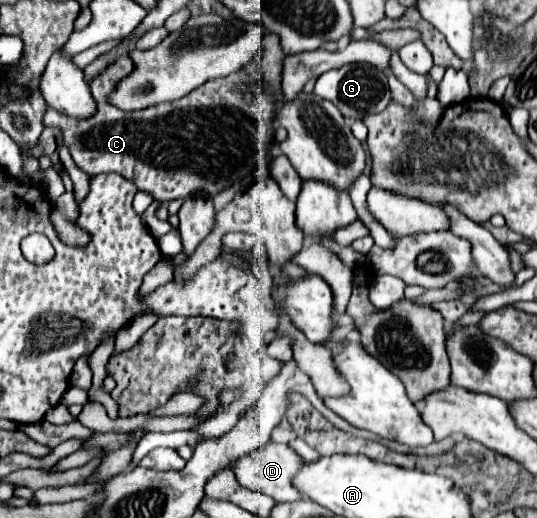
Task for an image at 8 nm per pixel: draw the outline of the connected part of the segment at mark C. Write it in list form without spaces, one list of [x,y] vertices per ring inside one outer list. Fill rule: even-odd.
[[[267,34],[261,56],[265,60],[253,60],[227,78],[205,82],[181,100],[155,104],[135,112],[123,112],[109,102],[109,94],[117,88],[119,80],[127,78],[135,70],[135,64],[125,54],[89,84],[97,102],[97,112],[93,118],[79,122],[55,112],[53,108],[47,108],[43,124],[59,126],[63,130],[63,140],[69,146],[75,164],[83,172],[89,176],[117,172],[127,180],[133,180],[139,190],[151,194],[159,202],[187,198],[195,192],[215,196],[233,184],[249,188],[259,160],[259,156],[253,154],[261,154],[261,150],[265,150],[271,156],[271,148],[275,146],[273,126],[277,96],[281,94],[281,66],[287,56],[281,48],[279,36]],[[265,82],[273,88],[273,92],[259,96],[253,90],[235,90],[241,84],[261,86]],[[245,154],[249,154],[247,168]]]

